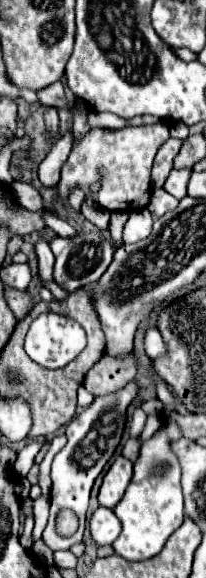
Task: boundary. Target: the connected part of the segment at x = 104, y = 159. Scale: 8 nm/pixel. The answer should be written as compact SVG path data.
M157 122L151 126L125 126L121 130L107 130L107 128L89 130L81 140L73 142L73 150L61 168L61 180L59 180L61 198L67 198L73 186L81 186L87 192L89 184L93 184L99 178L101 190L97 202L105 210L131 212L145 208L151 198L153 158L167 140L169 140L169 126L165 122Z

